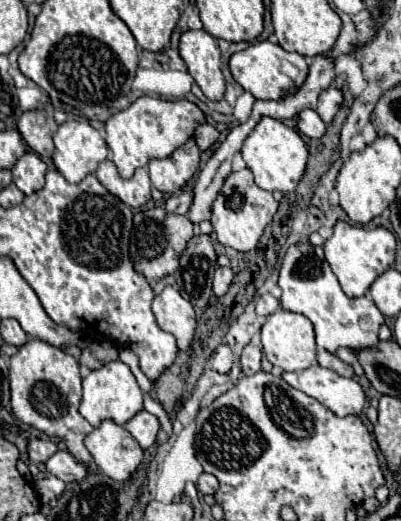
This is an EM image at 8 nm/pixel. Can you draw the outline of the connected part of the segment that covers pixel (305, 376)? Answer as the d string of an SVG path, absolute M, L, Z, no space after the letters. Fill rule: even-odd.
M311 365L309 369L295 373L283 373L283 379L291 387L317 399L337 417L361 415L367 403L367 397L355 379L341 377L339 373L321 365Z

